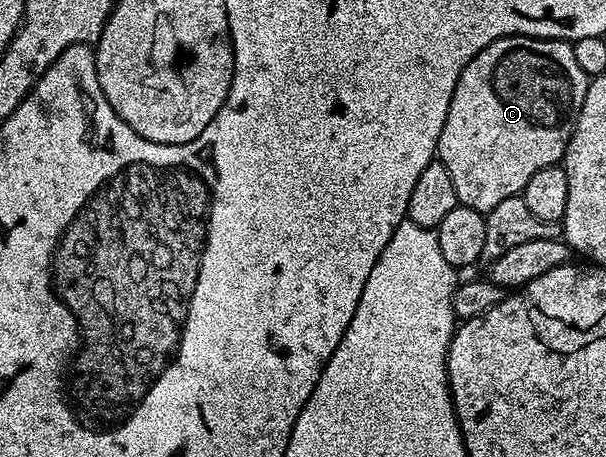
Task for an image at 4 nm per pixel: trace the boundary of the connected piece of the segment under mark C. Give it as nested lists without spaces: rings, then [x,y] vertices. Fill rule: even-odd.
[[[513,34],[479,52],[460,72],[436,155],[437,161],[448,168],[448,176],[452,176],[459,203],[473,210],[491,210],[500,200],[519,197],[540,168],[559,165],[566,157],[566,145],[578,123],[589,87],[590,78],[576,64],[573,45],[565,40]]]

